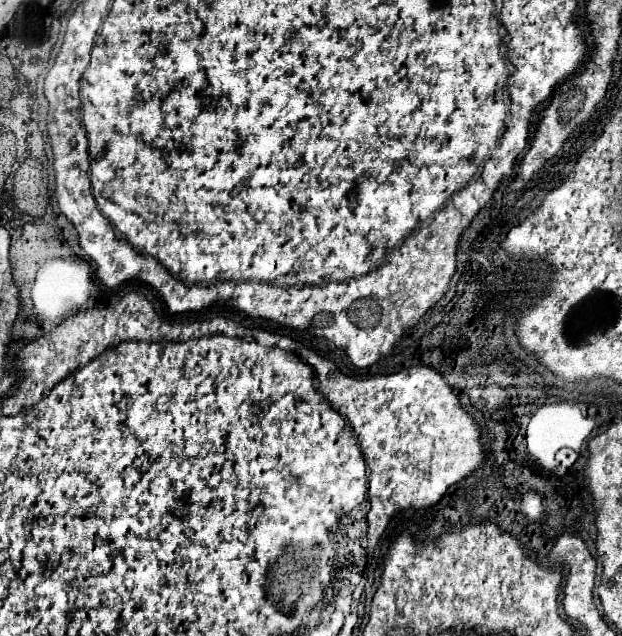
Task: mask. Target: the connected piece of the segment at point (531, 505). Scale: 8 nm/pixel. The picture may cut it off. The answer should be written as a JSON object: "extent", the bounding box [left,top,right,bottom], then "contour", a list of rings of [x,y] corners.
{"extent":[523,491,543,521],"contour":[[[527,491],[523,493],[523,513],[531,519],[531,521],[539,521],[541,513],[543,513],[543,503],[541,503],[541,495],[537,491]]]}

